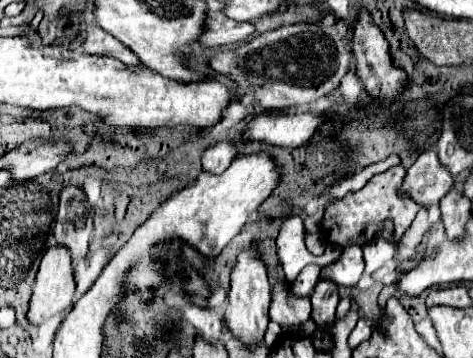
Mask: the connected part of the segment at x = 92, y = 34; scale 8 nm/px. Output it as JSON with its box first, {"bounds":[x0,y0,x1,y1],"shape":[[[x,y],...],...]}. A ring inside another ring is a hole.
{"bounds":[81,25,141,65],"shape":[[[91,25],[87,27],[87,39],[83,41],[81,49],[89,55],[107,55],[107,57],[115,57],[119,61],[123,61],[125,65],[141,65],[137,61],[137,57],[133,57],[133,53],[129,53],[129,49],[125,49],[125,45],[121,45],[113,35],[105,33],[101,27]]]}

